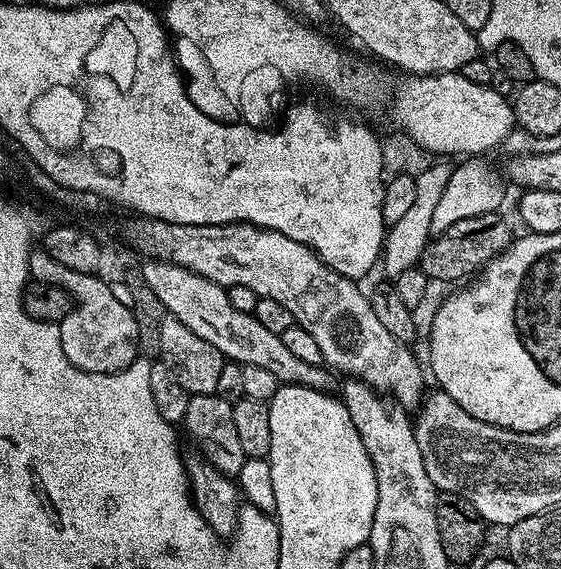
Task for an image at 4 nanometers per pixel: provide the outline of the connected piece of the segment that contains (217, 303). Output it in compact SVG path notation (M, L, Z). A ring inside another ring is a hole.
M153 258L146 260L147 264L140 268L140 274L152 286L152 294L160 298L167 313L174 316L192 334L204 338L227 361L234 361L236 364L252 364L261 366L264 370L276 374L276 378L282 384L303 384L306 388L319 390L329 389L331 373L325 367L308 365L291 353L284 346L279 333L267 330L260 326L252 314L241 313L229 302L227 289L221 284L212 282L192 270L188 270L179 264L171 264L164 260Z

